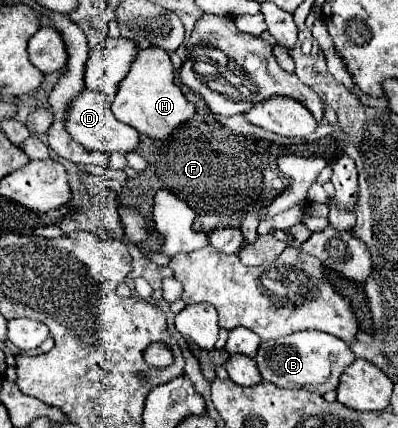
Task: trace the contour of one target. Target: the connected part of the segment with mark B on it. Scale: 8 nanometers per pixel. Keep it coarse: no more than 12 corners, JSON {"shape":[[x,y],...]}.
{"shape":[[323,331],[259,345],[263,379],[319,395],[355,361]]}

